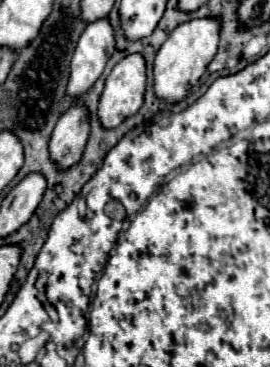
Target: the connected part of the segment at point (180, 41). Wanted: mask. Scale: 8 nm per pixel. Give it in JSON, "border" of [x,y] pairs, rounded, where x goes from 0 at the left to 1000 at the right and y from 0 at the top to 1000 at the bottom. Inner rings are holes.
{"border":[[[789,46],[715,52],[715,57],[693,57],[685,68],[663,68],[626,95],[626,106],[596,123],[567,172],[567,248],[581,270],[619,281],[656,281],[700,259],[700,243],[744,215],[767,177],[804,144],[811,74],[819,68],[804,68]]]}

